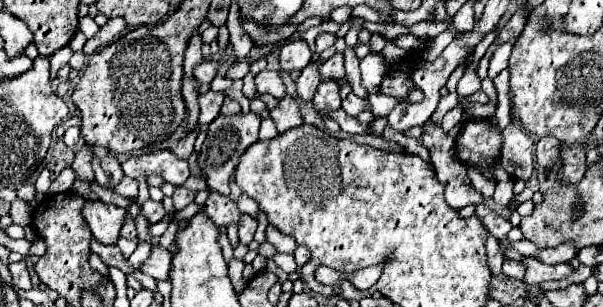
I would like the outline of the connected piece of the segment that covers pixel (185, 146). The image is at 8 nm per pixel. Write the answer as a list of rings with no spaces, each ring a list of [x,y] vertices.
[[[198,128],[196,130],[192,130],[186,138],[182,138],[180,142],[178,142],[178,146],[174,148],[174,154],[178,156],[178,158],[182,158],[182,160],[188,160],[188,156],[194,152],[194,142],[196,142],[196,136],[198,136]]]

